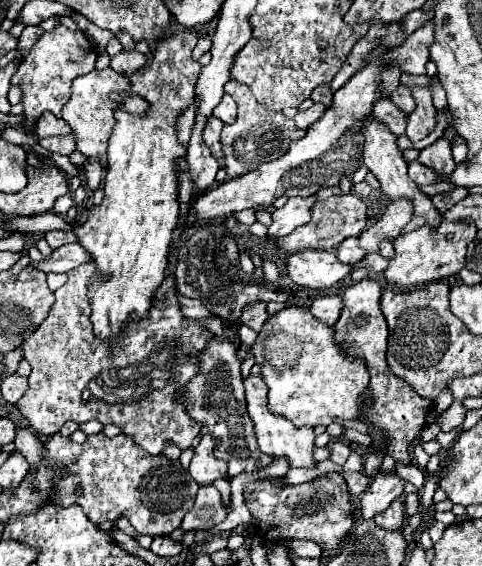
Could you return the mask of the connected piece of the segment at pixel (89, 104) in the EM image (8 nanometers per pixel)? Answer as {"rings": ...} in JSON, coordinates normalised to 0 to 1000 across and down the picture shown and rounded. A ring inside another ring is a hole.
{"rings":[[[220,118],[212,125],[195,122],[195,125],[178,129],[178,133],[170,133],[170,136],[162,136],[154,143],[154,150],[149,150],[149,171],[145,171],[145,178],[129,193],[129,210],[149,224],[154,239],[158,239],[158,263],[174,277],[207,284],[216,299],[224,295],[224,288],[220,288],[220,256],[224,256],[232,224],[241,217],[237,196],[241,193],[257,193],[257,196],[266,196],[274,203],[290,203],[295,207],[311,193],[311,182],[303,175],[295,175],[286,168],[266,168],[261,164],[266,154],[270,154],[270,140],[261,133],[241,129],[228,118]],[[232,164],[249,164],[249,168],[261,164],[261,171],[257,171],[253,182],[245,182],[245,178],[228,175]]]}

